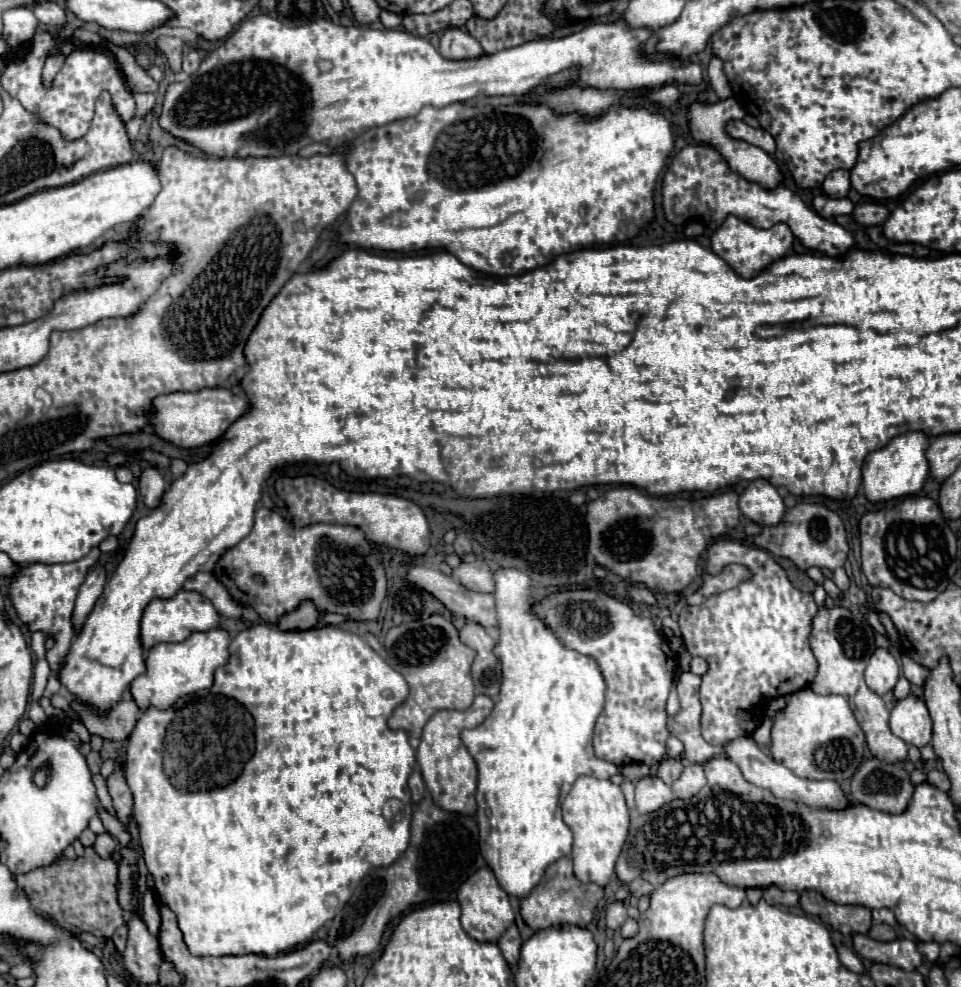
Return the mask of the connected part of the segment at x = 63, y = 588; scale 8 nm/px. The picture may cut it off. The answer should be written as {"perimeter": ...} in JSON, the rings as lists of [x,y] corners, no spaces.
{"perimeter":[[[92,548],[84,558],[68,564],[28,564],[24,566],[24,572],[16,576],[16,580],[10,580],[8,596],[16,608],[18,618],[28,626],[30,632],[44,632],[44,636],[54,638],[54,656],[46,656],[52,671],[58,671],[60,660],[68,652],[72,638],[76,634],[72,626],[72,608],[74,600],[78,596],[78,588],[84,582],[88,568],[96,564],[100,556],[98,548]]]}

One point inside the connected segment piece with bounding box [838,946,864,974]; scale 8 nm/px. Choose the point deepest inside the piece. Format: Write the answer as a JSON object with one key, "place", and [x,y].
{"place":[848,957]}

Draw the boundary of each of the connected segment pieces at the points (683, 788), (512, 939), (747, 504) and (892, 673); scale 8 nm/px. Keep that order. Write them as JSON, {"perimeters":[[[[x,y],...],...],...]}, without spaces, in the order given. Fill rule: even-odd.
{"perimeters":[[[[690,764],[684,768],[682,776],[672,784],[672,790],[674,790],[674,796],[680,798],[680,800],[688,800],[692,798],[702,786],[706,784],[706,776],[704,776],[704,770],[700,764]]],[[[512,924],[512,926],[504,932],[504,936],[498,940],[498,948],[500,948],[504,960],[510,964],[512,970],[516,970],[516,966],[518,966],[520,946],[522,946],[522,940],[520,940],[518,928],[516,928],[516,924]]],[[[752,480],[739,497],[739,508],[756,524],[778,524],[784,516],[784,502],[768,480]]],[[[878,648],[872,654],[864,676],[866,676],[868,688],[872,692],[884,696],[886,692],[892,692],[892,688],[896,686],[896,682],[900,678],[900,666],[898,666],[898,662],[890,650]]]]}

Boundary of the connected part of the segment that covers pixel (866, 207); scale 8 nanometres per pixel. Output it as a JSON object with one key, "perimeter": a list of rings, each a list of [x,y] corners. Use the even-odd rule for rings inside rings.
{"perimeter":[[[866,202],[866,204],[858,204],[852,212],[852,220],[856,224],[862,226],[874,226],[874,224],[882,224],[888,218],[888,208],[876,202]]]}

